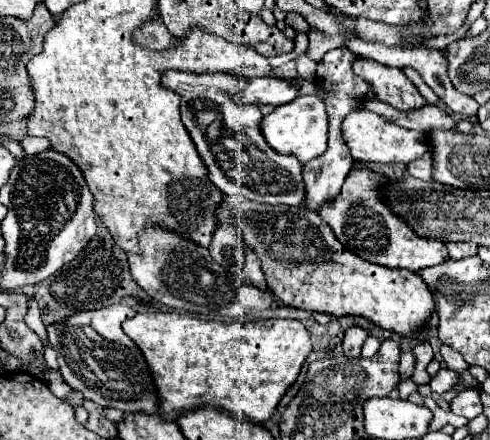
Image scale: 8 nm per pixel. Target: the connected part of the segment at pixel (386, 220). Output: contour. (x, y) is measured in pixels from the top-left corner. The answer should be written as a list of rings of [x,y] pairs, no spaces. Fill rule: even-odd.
[[[353,166],[341,188],[341,194],[333,202],[323,206],[319,210],[319,216],[333,228],[337,240],[345,244],[349,252],[361,256],[367,262],[387,268],[407,268],[411,272],[419,272],[427,266],[437,266],[445,262],[449,256],[443,242],[427,242],[425,238],[419,238],[401,218],[397,218],[387,208],[387,204],[381,200],[381,178],[385,176],[369,168]]]

